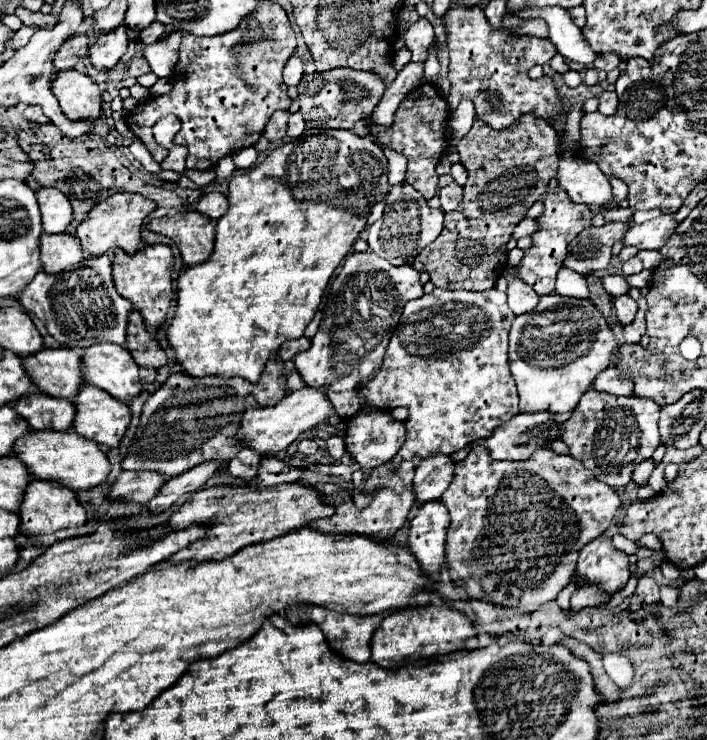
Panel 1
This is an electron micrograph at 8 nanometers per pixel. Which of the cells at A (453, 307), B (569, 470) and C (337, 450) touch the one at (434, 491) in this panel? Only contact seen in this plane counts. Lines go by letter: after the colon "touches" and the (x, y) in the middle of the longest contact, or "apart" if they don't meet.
A: touches (436, 453)
B: touches (449, 484)
C: apart

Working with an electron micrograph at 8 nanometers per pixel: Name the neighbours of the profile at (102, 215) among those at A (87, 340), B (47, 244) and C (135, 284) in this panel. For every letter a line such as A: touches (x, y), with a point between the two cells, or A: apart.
A: touches (95, 255)
B: touches (80, 245)
C: touches (124, 251)

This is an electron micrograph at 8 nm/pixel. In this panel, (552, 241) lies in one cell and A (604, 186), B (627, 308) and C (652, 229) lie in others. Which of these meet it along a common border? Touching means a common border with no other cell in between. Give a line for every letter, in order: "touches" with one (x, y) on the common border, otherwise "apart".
A: touches (571, 199)
B: apart
C: apart

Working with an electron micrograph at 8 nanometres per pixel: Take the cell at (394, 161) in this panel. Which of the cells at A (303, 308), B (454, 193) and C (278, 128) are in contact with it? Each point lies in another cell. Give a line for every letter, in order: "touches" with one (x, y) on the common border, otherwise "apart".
A: touches (387, 162)
B: apart
C: apart

